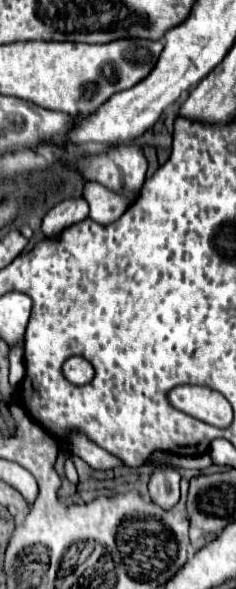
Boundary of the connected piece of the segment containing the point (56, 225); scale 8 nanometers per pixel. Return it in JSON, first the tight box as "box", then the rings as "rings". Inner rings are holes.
{"box":[42,199,90,237],"rings":[[[66,199],[66,201],[58,203],[44,217],[42,235],[52,237],[56,233],[62,233],[66,227],[84,221],[88,217],[88,211],[90,211],[90,207],[88,207],[86,199]]]}

